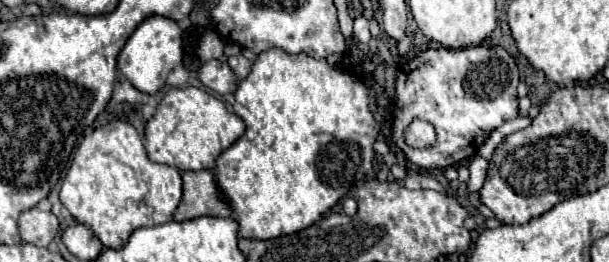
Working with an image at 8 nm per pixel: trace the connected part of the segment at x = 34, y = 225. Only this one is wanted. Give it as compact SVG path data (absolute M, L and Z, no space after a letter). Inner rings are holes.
M30 208L20 216L20 236L22 242L30 242L36 246L48 246L52 238L58 234L60 222L52 212L42 212L38 208Z

